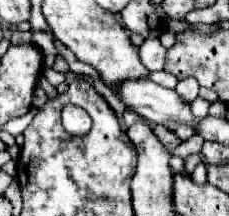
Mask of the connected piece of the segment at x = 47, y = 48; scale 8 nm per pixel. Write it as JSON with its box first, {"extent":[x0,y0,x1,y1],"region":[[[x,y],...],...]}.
{"extent":[33,33,57,55],"region":[[[35,33],[35,35],[33,35],[33,43],[35,43],[45,55],[57,55],[57,49],[55,49],[55,45],[53,45],[51,35],[47,35],[47,33]]]}

